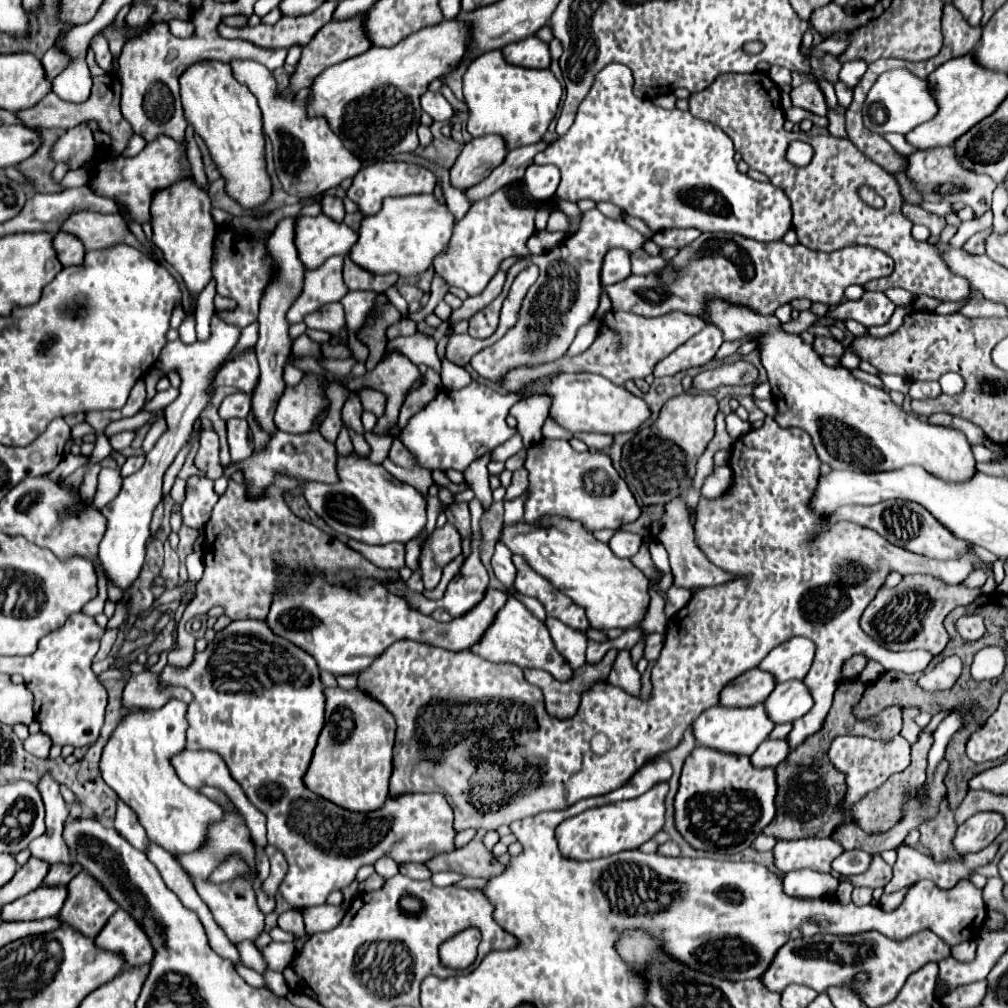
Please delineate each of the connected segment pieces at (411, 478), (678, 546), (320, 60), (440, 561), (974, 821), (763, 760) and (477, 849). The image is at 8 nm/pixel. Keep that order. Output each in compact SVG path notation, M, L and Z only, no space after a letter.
M388 458L382 462L382 466L394 476L394 478L398 478L398 480L402 480L402 482L410 482L418 492L422 492L424 496L428 496L428 490L430 490L430 486L434 484L432 482L432 476L430 476L430 472L426 472L426 470L422 470L422 468L402 468L402 466L396 466L394 462L390 462Z
M682 498L670 500L664 504L664 514L658 520L650 522L650 534L654 540L664 544L670 556L672 564L672 574L674 574L674 584L682 588L702 588L702 586L716 586L716 584L726 584L728 580L734 580L736 576L730 572L724 572L722 568L716 568L704 552L696 544L696 534L694 534L694 522L692 522L692 512L686 506Z
M364 12L354 18L348 18L348 20L332 20L332 22L324 24L324 28L320 28L320 32L312 38L312 42L302 48L302 58L296 66L294 76L290 78L290 88L294 92L308 88L314 82L314 78L318 74L322 74L326 68L340 64L348 58L360 56L360 54L364 54L364 50L372 48L372 42L368 40L368 36L364 36L364 28L360 28L360 16L364 16Z
M452 524L436 528L428 540L428 548L420 556L420 572L424 588L434 590L442 578L442 568L462 552L462 536Z
M978 812L976 816L970 816L964 824L958 826L956 834L956 852L978 852L986 848L994 838L1006 828L1006 820L1002 814L996 812Z
M768 738L758 746L758 750L750 758L756 768L774 768L790 754L790 750L792 748L788 748L786 738L780 738L780 740Z
M476 836L460 850L444 852L426 862L432 872L458 872L468 878L494 878L504 872L504 866L484 848L482 840Z

